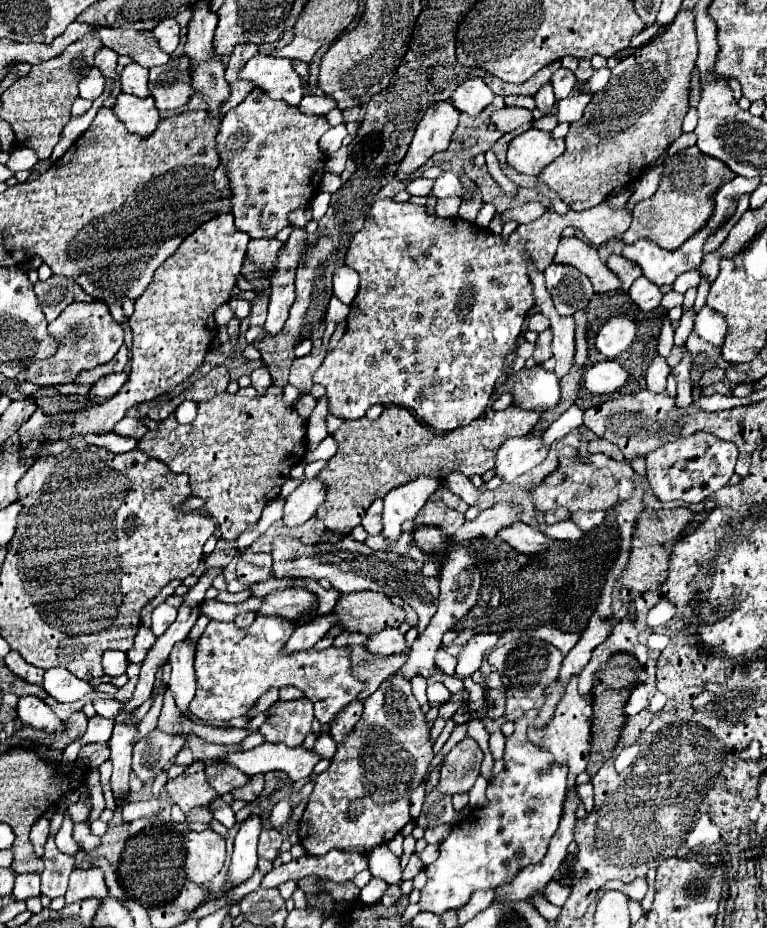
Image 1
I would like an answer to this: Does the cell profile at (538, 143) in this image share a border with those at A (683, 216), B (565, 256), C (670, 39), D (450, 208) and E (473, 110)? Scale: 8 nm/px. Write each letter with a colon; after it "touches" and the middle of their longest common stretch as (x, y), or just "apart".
A: apart
B: apart
C: touches (555, 158)
D: apart
E: apart

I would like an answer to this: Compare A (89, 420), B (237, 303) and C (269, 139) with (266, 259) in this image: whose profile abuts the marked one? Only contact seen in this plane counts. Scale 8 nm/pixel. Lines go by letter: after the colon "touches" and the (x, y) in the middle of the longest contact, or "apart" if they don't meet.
A: touches (246, 246)
B: apart
C: touches (262, 237)

